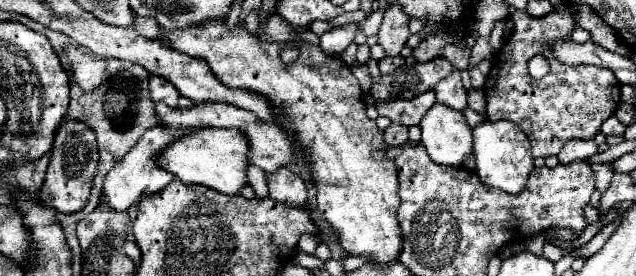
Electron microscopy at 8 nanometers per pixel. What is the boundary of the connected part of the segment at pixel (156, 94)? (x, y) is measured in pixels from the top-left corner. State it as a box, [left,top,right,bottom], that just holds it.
[149,75,179,107]

